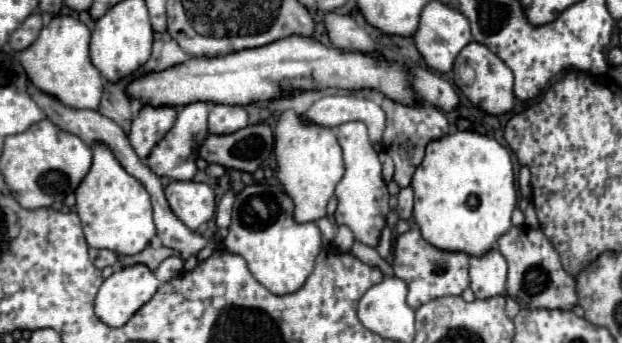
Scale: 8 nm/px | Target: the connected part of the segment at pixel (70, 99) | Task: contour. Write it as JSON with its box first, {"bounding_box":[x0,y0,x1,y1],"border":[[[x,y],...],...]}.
{"bounding_box":[16,16,102,110],"border":[[[54,16],[52,22],[42,28],[38,40],[30,48],[16,52],[16,60],[20,60],[38,90],[56,96],[60,102],[72,108],[98,110],[102,76],[90,62],[90,30],[80,20],[72,16]]]}

